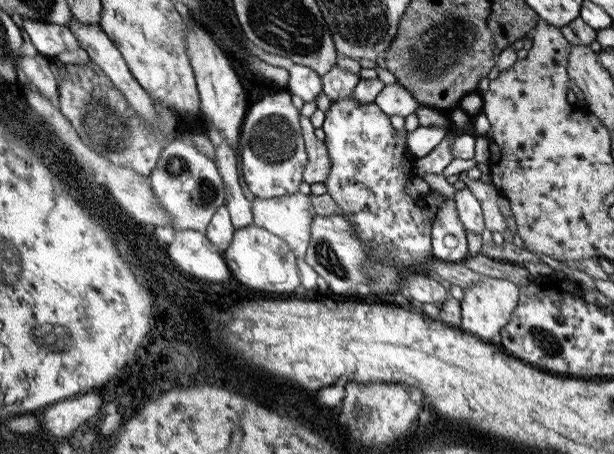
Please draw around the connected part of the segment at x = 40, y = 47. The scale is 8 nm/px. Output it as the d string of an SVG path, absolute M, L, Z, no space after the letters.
M22 17L24 32L40 54L49 58L57 58L63 50L72 50L75 40L67 26L52 24L50 21L40 22Z

